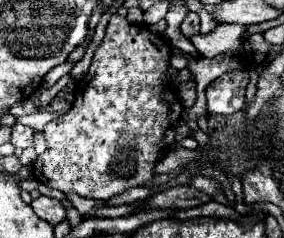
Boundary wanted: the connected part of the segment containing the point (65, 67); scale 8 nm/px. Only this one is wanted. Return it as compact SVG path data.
M64 62L55 68L51 69L47 75L44 77L44 86L53 86L62 76L69 73L74 66L74 63Z

